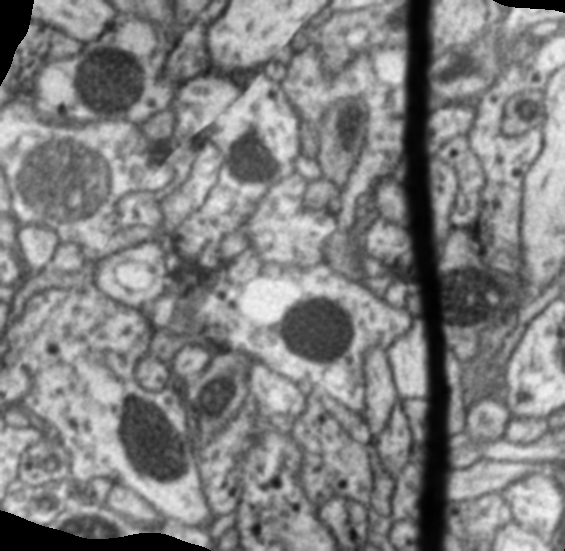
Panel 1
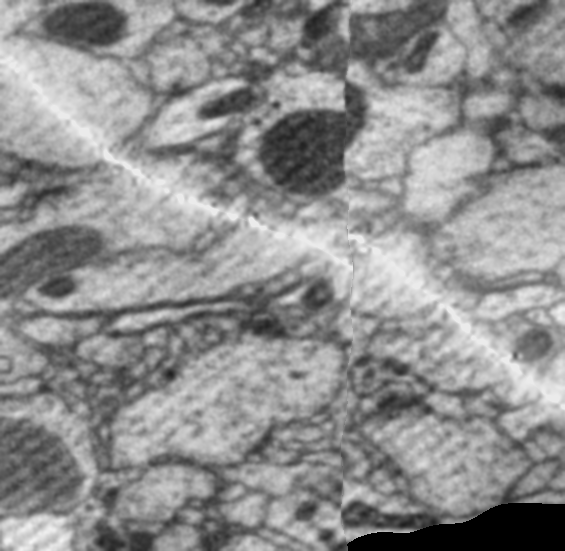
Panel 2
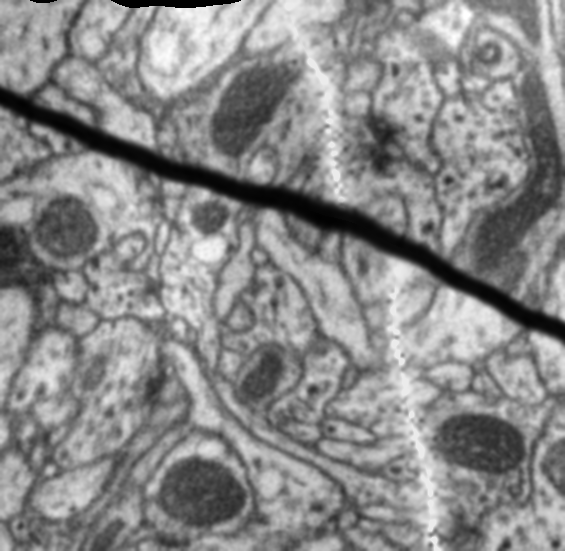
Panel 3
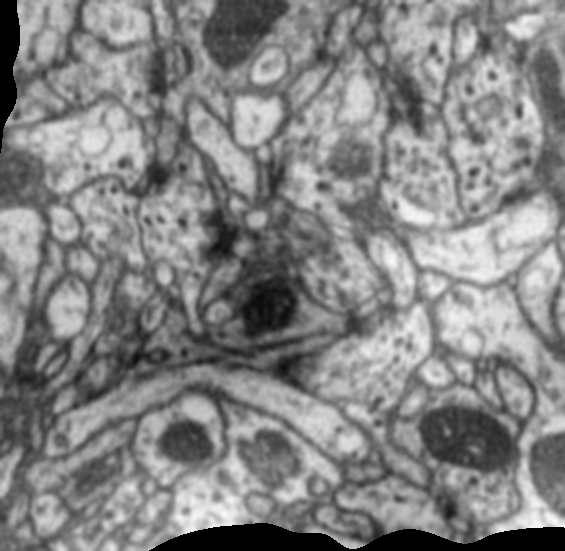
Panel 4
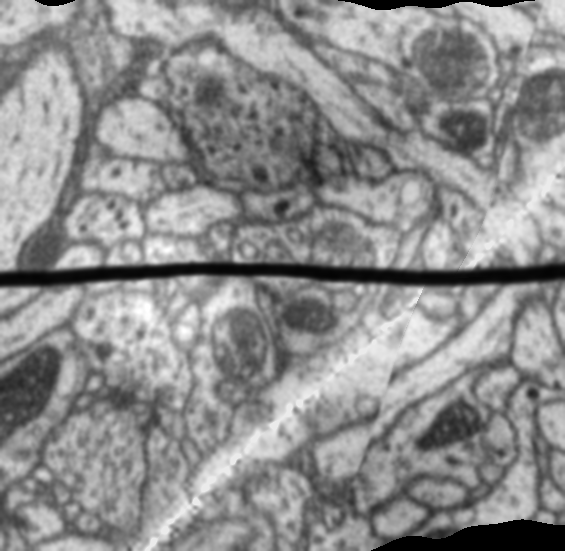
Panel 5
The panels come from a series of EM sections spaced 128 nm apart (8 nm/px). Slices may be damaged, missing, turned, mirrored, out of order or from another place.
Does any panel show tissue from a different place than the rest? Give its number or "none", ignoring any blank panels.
2

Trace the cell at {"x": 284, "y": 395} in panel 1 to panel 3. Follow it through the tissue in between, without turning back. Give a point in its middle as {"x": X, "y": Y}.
{"x": 336, "y": 428}

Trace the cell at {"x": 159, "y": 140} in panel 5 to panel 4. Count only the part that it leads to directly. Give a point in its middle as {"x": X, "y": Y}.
{"x": 124, "y": 19}

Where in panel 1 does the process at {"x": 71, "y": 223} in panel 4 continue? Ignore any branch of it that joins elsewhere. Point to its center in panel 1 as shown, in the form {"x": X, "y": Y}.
{"x": 40, "y": 243}

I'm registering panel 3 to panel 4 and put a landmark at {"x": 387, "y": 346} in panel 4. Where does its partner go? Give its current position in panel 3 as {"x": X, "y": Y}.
{"x": 386, "y": 389}

